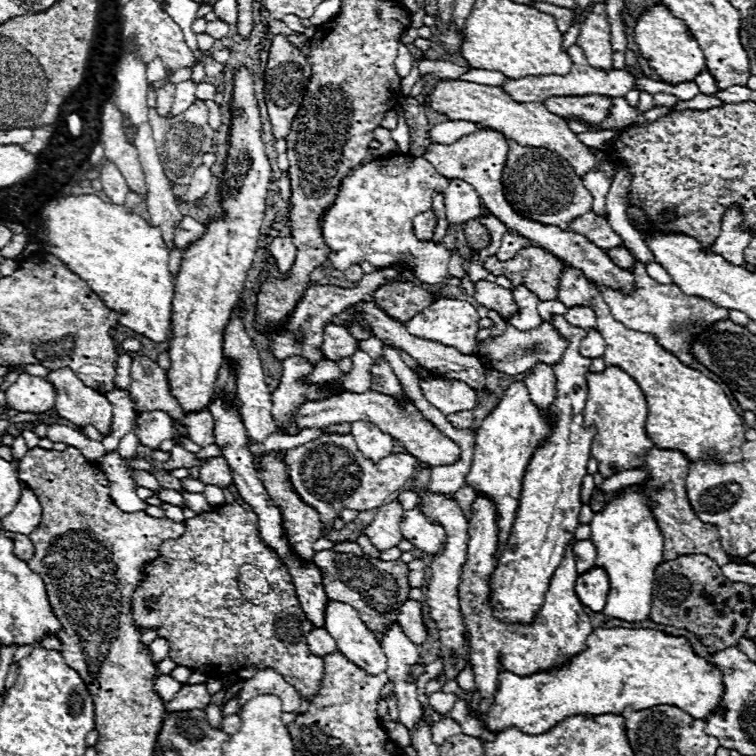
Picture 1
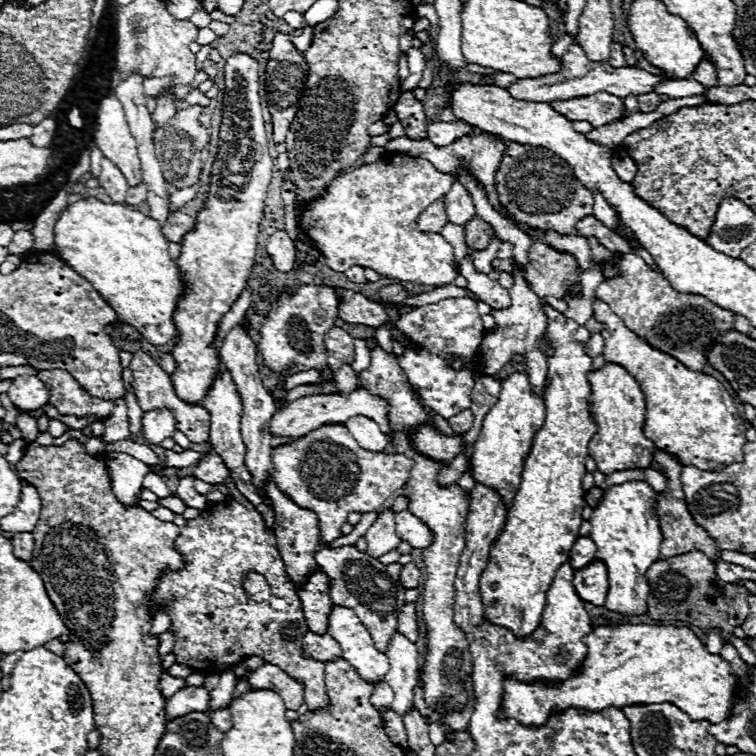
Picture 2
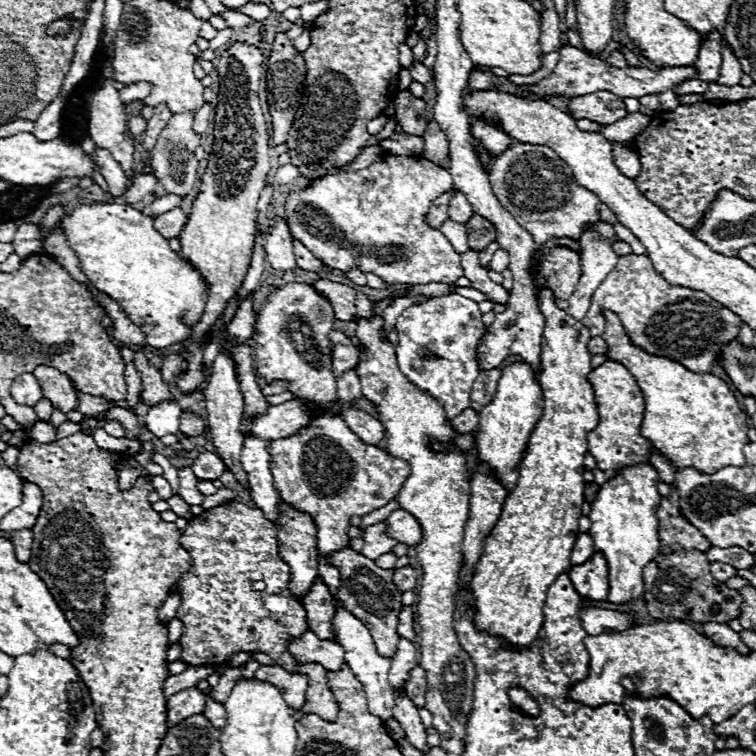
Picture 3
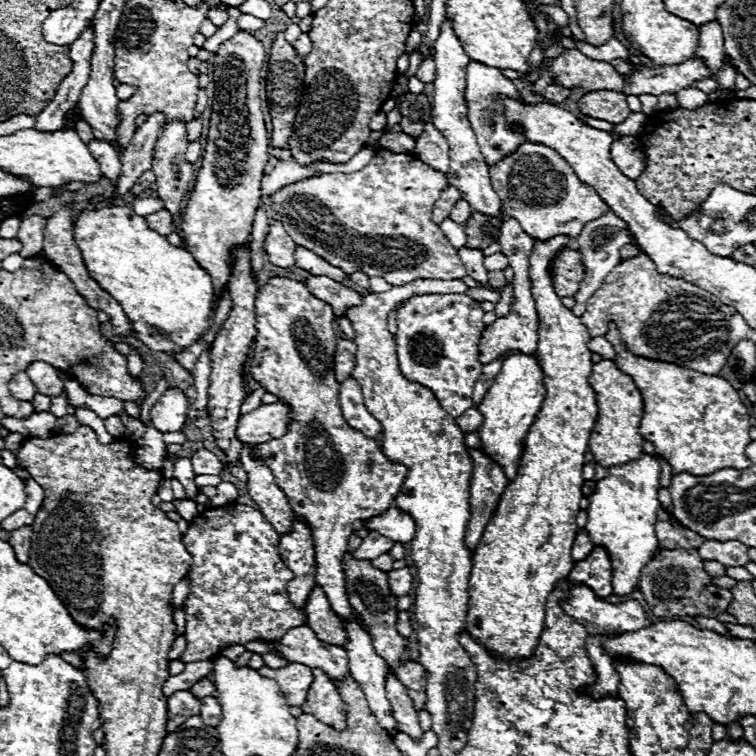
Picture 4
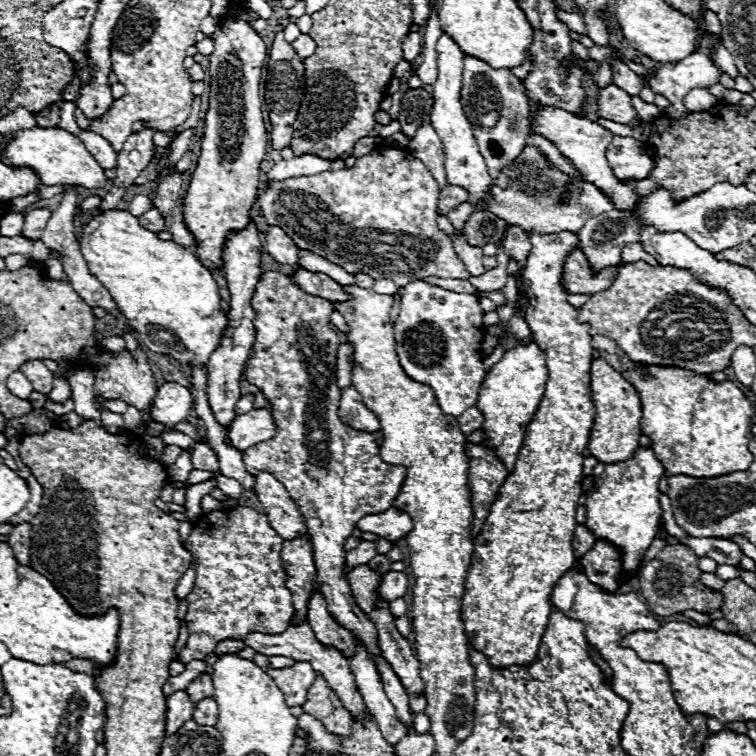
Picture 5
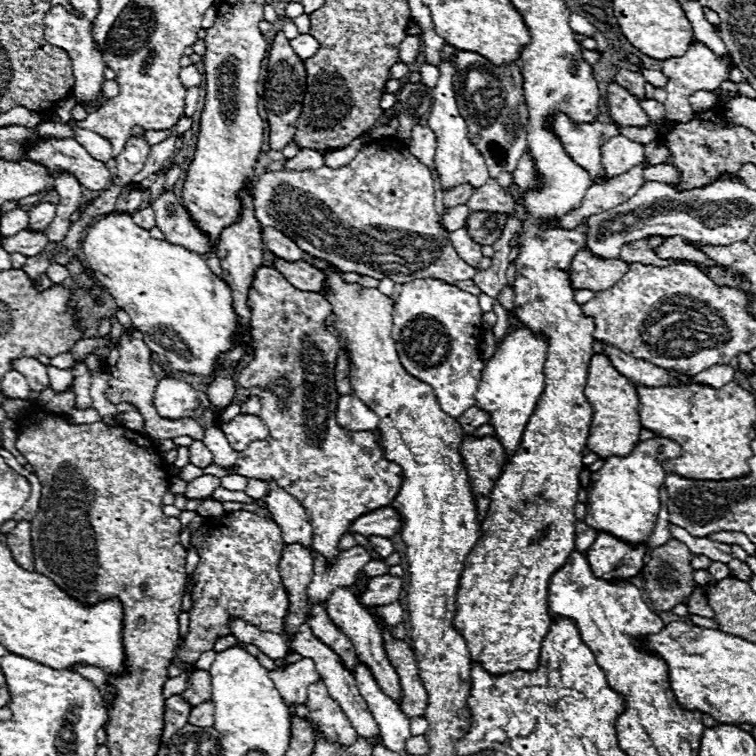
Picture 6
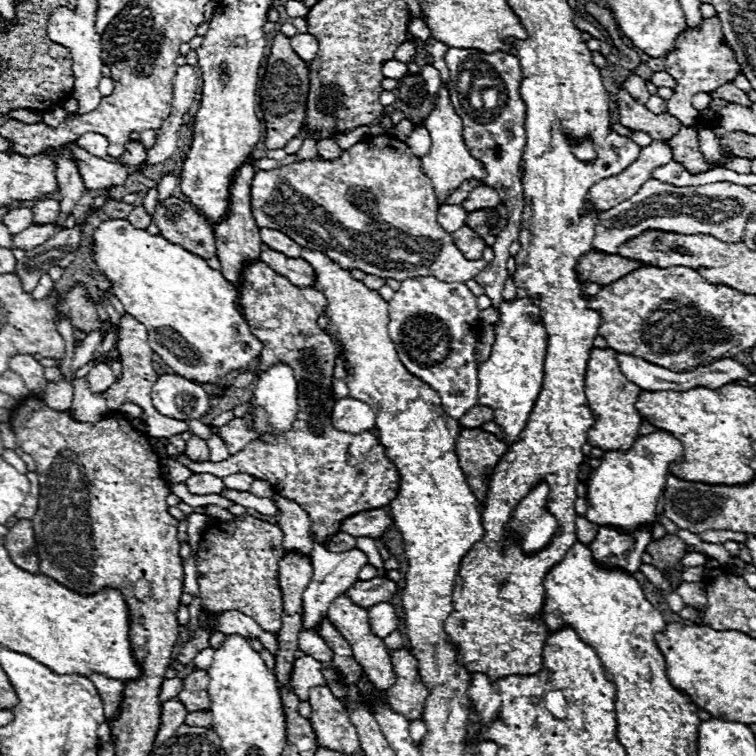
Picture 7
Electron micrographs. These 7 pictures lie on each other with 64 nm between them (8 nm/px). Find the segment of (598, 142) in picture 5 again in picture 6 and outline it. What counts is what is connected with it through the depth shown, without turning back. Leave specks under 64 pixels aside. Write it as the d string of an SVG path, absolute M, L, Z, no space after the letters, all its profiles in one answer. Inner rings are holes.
M556 114L550 124L554 128L554 134L558 134L562 146L570 154L570 158L582 168L586 168L592 178L602 176L604 168L600 164L600 146L610 136L619 134L618 126L596 122L596 124L582 124L576 128L564 114Z

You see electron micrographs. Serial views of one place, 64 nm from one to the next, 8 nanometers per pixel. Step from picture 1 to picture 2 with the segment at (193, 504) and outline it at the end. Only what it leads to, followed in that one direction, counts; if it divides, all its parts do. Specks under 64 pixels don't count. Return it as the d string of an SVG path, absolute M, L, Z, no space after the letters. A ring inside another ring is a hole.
M184 476L180 478L180 484L178 484L178 490L174 492L186 506L190 508L198 508L198 510L204 510L206 508L206 496L198 494L194 490L194 476Z

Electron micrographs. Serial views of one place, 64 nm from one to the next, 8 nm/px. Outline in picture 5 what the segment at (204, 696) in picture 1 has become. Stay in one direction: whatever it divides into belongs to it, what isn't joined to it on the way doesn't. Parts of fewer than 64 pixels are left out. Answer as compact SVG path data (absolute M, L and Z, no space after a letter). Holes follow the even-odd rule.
M174 692L166 698L166 736L172 736L186 720L192 718L196 704L190 702L186 692Z

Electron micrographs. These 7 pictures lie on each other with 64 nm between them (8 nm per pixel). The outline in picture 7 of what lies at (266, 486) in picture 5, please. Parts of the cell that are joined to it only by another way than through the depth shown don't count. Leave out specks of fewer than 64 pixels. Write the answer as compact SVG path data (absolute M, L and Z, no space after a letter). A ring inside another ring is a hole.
M274 494L272 500L280 508L278 524L280 524L280 530L284 532L284 544L282 544L284 552L300 552L300 554L310 556L310 552L312 552L312 542L308 536L310 518L306 516L306 512L292 500L282 498L278 494Z

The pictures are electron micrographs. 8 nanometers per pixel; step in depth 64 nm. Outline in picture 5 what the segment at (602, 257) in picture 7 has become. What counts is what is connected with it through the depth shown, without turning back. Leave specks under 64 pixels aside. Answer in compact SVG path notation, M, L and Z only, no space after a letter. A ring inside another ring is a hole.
M572 252L572 256L566 258L564 268L564 286L570 290L570 294L594 294L610 288L610 282L614 282L614 276L618 274L620 266L604 268L596 276L592 272L590 262L586 260L584 252Z

